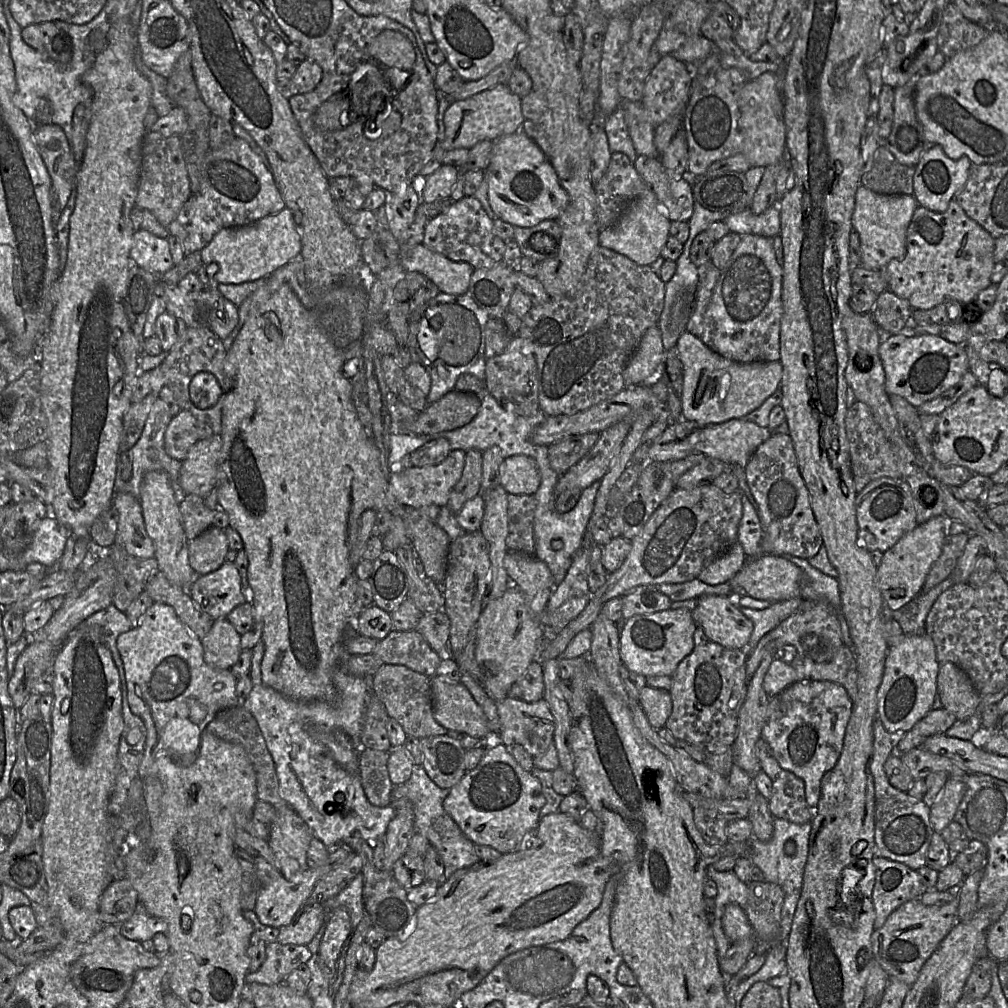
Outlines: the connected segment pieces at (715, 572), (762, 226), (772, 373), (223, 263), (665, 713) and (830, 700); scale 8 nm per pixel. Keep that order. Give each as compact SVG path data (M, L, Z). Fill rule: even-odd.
M737 540L722 555L706 566L698 579L712 586L729 582L747 561L743 547Z
M778 202L761 214L754 214L750 209L728 214L723 222L729 230L741 236L755 234L767 238L780 233L780 211Z
M686 331L675 346L683 364L681 403L684 420L709 425L742 419L771 396L781 382L780 361L737 363L711 350L699 337Z
M283 208L276 214L263 217L249 225L228 227L220 230L200 251L201 261L211 269L211 274L220 284L239 284L266 278L276 269L295 259L301 253L301 234L297 230L291 209Z
M645 686L640 692L641 705L650 725L658 730L663 728L672 712L672 699L669 690Z
M800 681L771 697L761 732L779 766L804 781L807 804L815 809L824 774L836 765L843 749L853 702L846 689L830 681Z

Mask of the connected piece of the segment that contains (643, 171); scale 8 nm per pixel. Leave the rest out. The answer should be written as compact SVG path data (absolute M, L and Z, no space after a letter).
M638 155L633 165L655 193L670 221L688 221L693 214L694 198L685 176L673 178L660 158Z

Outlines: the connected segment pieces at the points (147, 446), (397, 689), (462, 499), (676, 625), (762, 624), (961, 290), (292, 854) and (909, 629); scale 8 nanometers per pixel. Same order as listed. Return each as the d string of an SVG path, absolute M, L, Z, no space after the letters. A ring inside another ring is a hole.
M158 397L151 407L140 438L130 449L130 455L126 455L123 453L120 454L120 452L118 454L118 465L114 484L114 490L116 493L128 492L139 499L141 483L145 473L151 470L162 470L167 472L167 474L169 475L178 504L180 504L185 495L187 495L184 493L179 484L179 474L182 461L171 458L166 453L164 448L165 433L172 418L173 417L169 411L167 404ZM126 463L132 463L132 477L129 481L125 482L122 479L121 473Z
M383 664L370 682L371 692L384 704L388 716L403 727L407 736L421 739L448 733L433 715L431 678L403 665Z
M476 449L466 451L462 477L452 489L446 505L455 515L468 500L481 494L482 473L483 452Z
M687 608L635 615L626 621L620 633L622 662L629 670L645 677L672 677L679 663L694 649L696 628L692 611Z
M800 597L775 602L763 610L739 607L740 611L750 619L754 625L752 635L746 648L747 656L756 648L763 636L777 628L800 607L803 601L804 600Z
M955 198L950 201L947 210L941 213L918 205L907 228L905 257L892 259L879 271L887 283L887 290L906 300L913 310L928 310L948 300L967 304L975 301L979 292L992 284L994 247L990 233L968 217Z
M290 805L277 807L277 817L271 827L267 842L274 853L280 872L286 878L309 868L307 851L313 837L312 830Z
M951 577L927 592L921 592L900 610L891 610L884 600L885 615L892 616L901 626L905 635L923 635L926 617L936 599L955 584Z

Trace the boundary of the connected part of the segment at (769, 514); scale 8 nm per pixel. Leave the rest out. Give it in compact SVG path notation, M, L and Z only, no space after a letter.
M772 433L750 457L745 476L758 504L762 527L761 555L791 555L810 559L823 543L821 531L811 508L809 492L798 468L792 438L789 434Z

